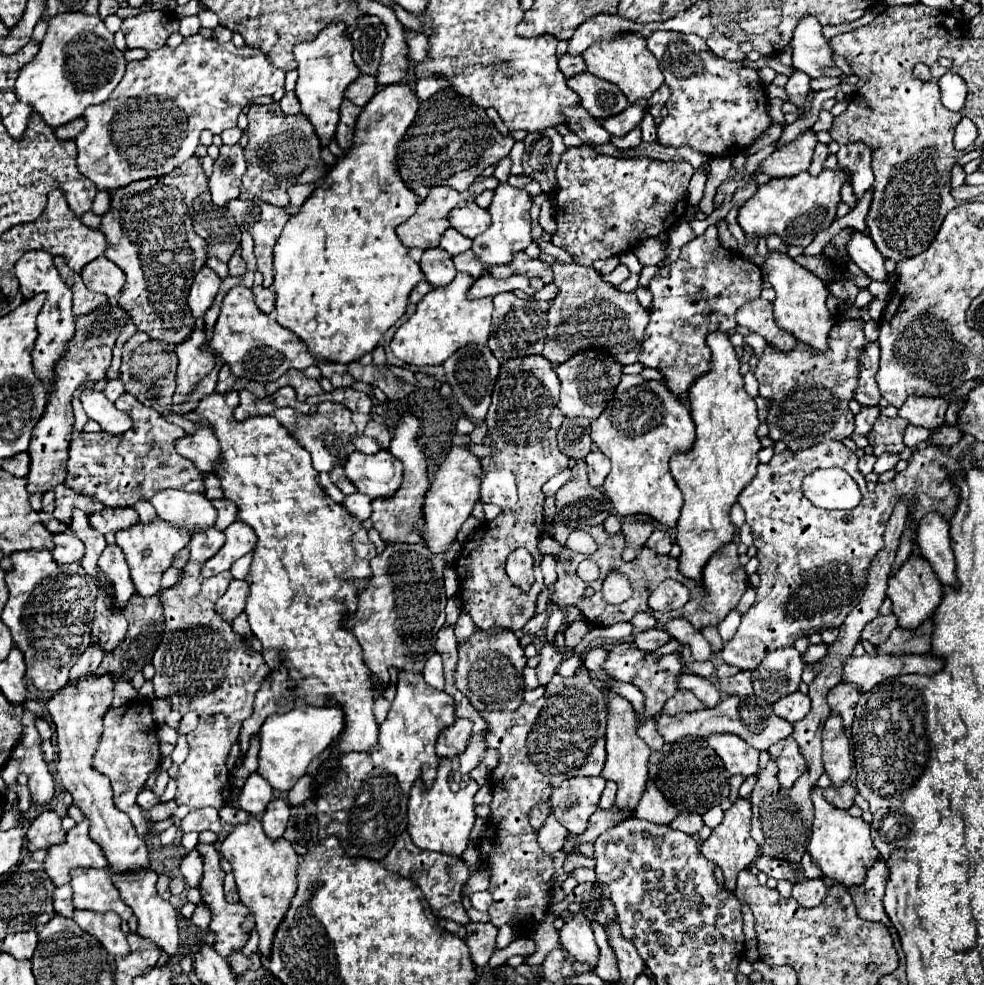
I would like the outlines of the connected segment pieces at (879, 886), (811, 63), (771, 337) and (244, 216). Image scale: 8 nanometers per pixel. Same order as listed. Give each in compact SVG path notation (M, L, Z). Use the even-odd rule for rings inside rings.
M878 860L876 866L872 866L872 870L868 870L868 878L866 878L864 886L856 886L848 892L852 894L858 916L862 920L876 920L876 922L884 924L896 942L898 934L890 926L890 918L886 916L886 910L882 908L882 896L884 896L886 882L888 882L888 866L882 860Z
M802 18L792 38L794 68L806 72L810 78L832 76L840 78L844 72L836 66L832 48L822 36L822 26L816 18Z
M758 298L756 302L748 302L748 306L742 306L736 312L736 322L738 326L750 328L752 332L760 334L770 346L780 352L790 352L796 346L796 338L784 334L784 330L776 326L772 316L772 304L762 298Z
M232 200L226 204L230 214L248 230L254 238L254 254L258 258L258 270L264 276L264 286L270 288L274 282L272 272L272 248L286 226L286 210L260 200Z

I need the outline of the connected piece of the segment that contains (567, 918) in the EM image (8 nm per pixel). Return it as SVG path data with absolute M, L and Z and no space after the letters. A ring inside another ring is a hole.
M564 910L560 914L560 918L564 920L564 926L558 930L558 936L560 936L560 944L562 948L576 956L578 962L590 962L590 964L596 964L598 962L598 946L596 946L596 940L594 940L594 930L588 922L588 918L578 912L578 914L572 914L568 910Z

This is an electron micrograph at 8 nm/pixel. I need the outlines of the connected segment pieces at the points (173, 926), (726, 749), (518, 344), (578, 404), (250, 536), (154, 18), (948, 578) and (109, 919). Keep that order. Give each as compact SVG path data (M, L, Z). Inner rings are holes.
M154 870L132 872L132 874L112 874L112 880L114 880L116 888L120 890L122 900L132 908L134 916L138 918L138 936L150 940L164 954L168 954L172 958L172 956L178 956L178 946L180 946L180 934L178 934L178 924L176 924L178 912L170 902L158 898L156 878L158 878L158 874Z
M710 734L708 738L710 748L724 760L724 766L730 774L752 776L758 772L758 750L748 746L736 734Z
M512 292L494 296L494 318L492 318L492 332L490 332L488 348L500 362L508 358L542 354L544 338L546 338L544 330L546 330L546 314L536 306L536 302L516 298Z
M588 350L588 352L572 356L568 362L558 364L556 374L558 374L560 384L562 384L560 402L558 402L560 412L568 418L578 418L578 416L598 418L600 412L604 412L604 408L612 400L612 394L614 394L616 386L620 384L622 366L612 356L608 356L604 352L594 354L592 350Z
M234 522L234 524L230 524L230 526L224 530L224 534L226 534L224 546L220 548L220 552L218 552L214 558L208 560L208 562L204 564L204 568L202 568L202 576L204 576L204 578L212 578L212 576L216 576L216 574L220 574L220 572L230 570L230 566L232 566L238 558L242 558L244 554L248 554L248 552L254 550L256 540L258 540L256 534L254 534L254 530L252 530L250 526L244 526L244 522Z
M140 12L122 22L128 48L144 48L148 52L158 50L166 44L170 34L178 32L180 22L174 12Z
M936 512L924 516L920 520L916 544L922 556L932 564L942 586L958 586L958 578L954 574L954 554L950 546L950 524L944 522Z
M74 910L72 920L98 938L108 954L128 954L128 942L124 932L120 930L120 916L116 912L90 912L90 910Z

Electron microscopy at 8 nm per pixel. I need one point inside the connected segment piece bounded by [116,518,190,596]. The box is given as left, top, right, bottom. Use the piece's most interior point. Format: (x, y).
(150, 548)

